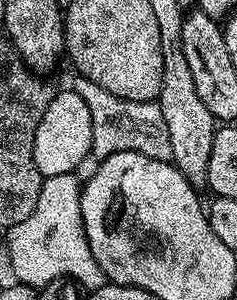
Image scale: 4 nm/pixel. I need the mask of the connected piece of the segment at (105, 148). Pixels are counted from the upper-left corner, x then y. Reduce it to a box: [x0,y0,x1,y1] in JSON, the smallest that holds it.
[70,75,172,161]

